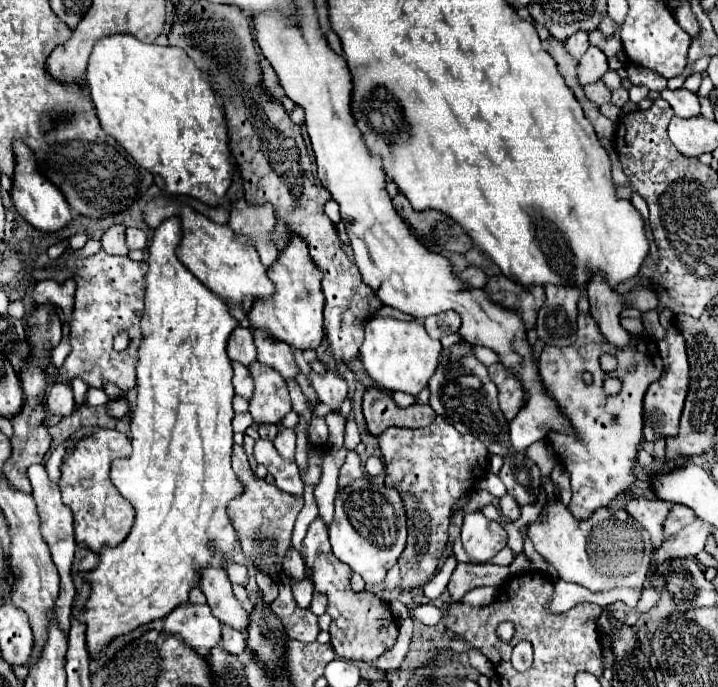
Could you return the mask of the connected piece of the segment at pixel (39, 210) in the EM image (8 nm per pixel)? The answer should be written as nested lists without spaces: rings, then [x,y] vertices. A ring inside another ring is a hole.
[[[15,144],[15,156],[17,156],[17,166],[15,166],[15,176],[13,176],[13,190],[11,190],[11,198],[13,198],[13,206],[15,210],[35,228],[41,232],[59,232],[63,228],[67,228],[73,222],[71,210],[67,200],[63,198],[63,194],[47,180],[43,180],[43,176],[37,172],[37,164],[33,154],[29,152],[29,148],[25,144]]]

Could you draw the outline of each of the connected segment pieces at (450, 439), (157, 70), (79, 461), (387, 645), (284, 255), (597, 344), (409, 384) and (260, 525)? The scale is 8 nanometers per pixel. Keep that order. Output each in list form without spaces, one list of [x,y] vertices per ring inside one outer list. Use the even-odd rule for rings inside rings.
[[[443,416],[427,428],[389,428],[377,436],[385,462],[385,484],[399,490],[407,512],[407,546],[397,562],[401,570],[401,590],[409,592],[427,584],[439,566],[447,542],[447,526],[453,504],[471,494],[471,486],[483,480],[489,470],[489,452],[471,434],[457,432]]]
[[[111,34],[95,44],[93,58],[89,58],[87,64],[85,80],[93,94],[101,128],[113,136],[137,160],[139,166],[153,172],[155,184],[161,190],[169,194],[187,194],[209,206],[217,206],[225,200],[235,166],[227,146],[223,108],[217,104],[211,82],[193,64],[187,52],[175,46],[143,44],[131,34]]]
[[[99,428],[91,436],[81,438],[73,448],[71,458],[67,456],[63,460],[59,490],[63,502],[71,508],[75,516],[73,526],[75,526],[77,546],[99,552],[105,544],[117,546],[129,534],[135,512],[131,504],[127,504],[127,500],[123,500],[123,496],[113,488],[113,482],[109,478],[111,462],[115,458],[123,458],[129,454],[131,454],[131,440],[127,438],[127,434]]]
[[[321,518],[313,520],[307,530],[307,536],[303,540],[303,556],[305,556],[307,566],[313,570],[315,590],[327,594],[327,598],[329,598],[327,614],[331,614],[331,618],[333,618],[329,634],[331,634],[331,646],[333,646],[335,654],[341,658],[347,658],[347,660],[363,660],[363,662],[371,664],[383,652],[391,650],[397,640],[399,626],[391,614],[389,604],[381,602],[377,596],[373,596],[367,590],[363,590],[363,592],[351,590],[351,586],[349,586],[351,568],[333,556],[327,528],[321,522]]]
[[[293,236],[285,250],[281,250],[277,262],[269,268],[267,276],[275,282],[275,294],[269,300],[255,300],[249,316],[251,330],[267,332],[273,340],[285,342],[297,350],[317,348],[325,338],[323,332],[323,292],[321,270],[313,264],[307,252],[307,244]]]
[[[579,316],[577,342],[569,348],[545,346],[539,356],[539,378],[545,392],[557,402],[561,414],[569,420],[573,432],[561,434],[555,430],[547,432],[547,442],[553,446],[571,478],[573,498],[569,502],[569,512],[575,520],[587,520],[597,508],[609,506],[613,498],[625,494],[635,486],[637,476],[633,476],[633,466],[637,462],[637,452],[643,448],[643,396],[647,388],[661,378],[663,364],[661,358],[649,348],[647,342],[631,338],[629,350],[611,348],[611,344],[599,334],[599,328],[591,316]],[[613,354],[617,358],[617,368],[613,372],[603,372],[599,368],[599,356]],[[657,362],[657,364],[655,364]],[[587,372],[591,380],[587,382]],[[607,376],[619,378],[623,390],[617,396],[607,396],[603,392],[603,380]]]
[[[375,316],[365,324],[365,340],[359,348],[359,358],[367,376],[377,388],[387,392],[407,392],[417,396],[427,388],[441,356],[441,342],[433,340],[421,322],[401,322],[395,318]]]
[[[233,446],[233,470],[237,478],[245,484],[245,492],[235,500],[231,500],[229,504],[229,514],[233,518],[233,526],[239,536],[241,552],[259,570],[267,574],[279,572],[283,570],[285,552],[291,548],[291,532],[293,532],[295,518],[303,508],[303,496],[293,496],[275,486],[269,486],[263,478],[257,478],[251,472],[243,446]],[[261,540],[263,544],[259,544]]]

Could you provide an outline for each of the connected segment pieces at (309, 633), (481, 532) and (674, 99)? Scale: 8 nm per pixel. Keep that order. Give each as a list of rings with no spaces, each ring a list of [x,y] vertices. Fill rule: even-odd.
[[[285,572],[275,576],[275,582],[279,586],[279,596],[271,602],[271,612],[283,622],[289,638],[301,642],[313,642],[321,632],[317,624],[317,616],[311,610],[297,608],[297,602],[291,596],[291,580]]]
[[[475,512],[463,518],[461,542],[471,560],[491,560],[507,546],[507,532],[499,522],[493,522],[481,512]]]
[[[665,88],[661,92],[661,98],[667,100],[675,112],[675,116],[679,118],[693,118],[701,114],[701,104],[695,92],[689,92],[685,88],[677,88],[677,90],[669,90]]]

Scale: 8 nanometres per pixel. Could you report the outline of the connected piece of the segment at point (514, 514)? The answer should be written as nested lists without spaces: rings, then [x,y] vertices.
[[[507,494],[507,496],[503,496],[503,498],[499,500],[499,508],[501,508],[501,516],[503,516],[507,522],[517,520],[517,518],[519,518],[519,514],[521,514],[521,510],[519,510],[517,502],[515,502],[509,494]]]

